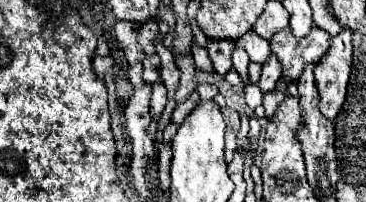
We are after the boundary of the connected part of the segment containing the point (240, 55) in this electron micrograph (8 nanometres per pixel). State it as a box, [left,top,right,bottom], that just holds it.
[232,47,250,83]

